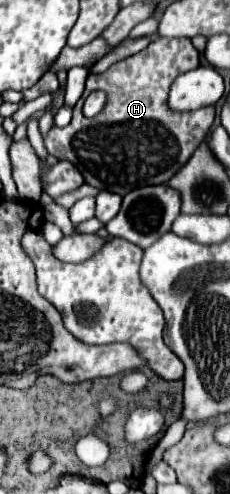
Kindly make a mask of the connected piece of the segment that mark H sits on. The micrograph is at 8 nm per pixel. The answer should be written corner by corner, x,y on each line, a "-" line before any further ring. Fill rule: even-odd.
160,37
140,53
114,63
108,71
88,75
84,95
74,107
70,125
64,129
54,125
44,137
48,153
60,161
74,163
86,183
110,193
126,195
136,187
166,183
180,171
200,141
206,139
214,121
214,107
174,113
166,105
170,83
196,67
198,51
190,39
-
92,91
106,91
106,105
96,117
88,119
82,115
82,103

